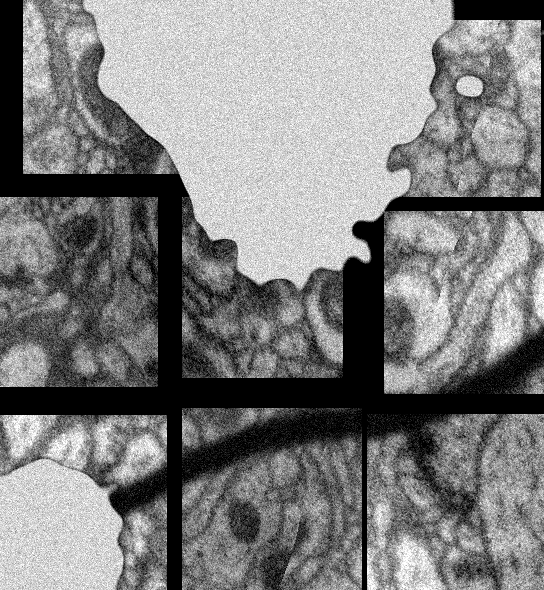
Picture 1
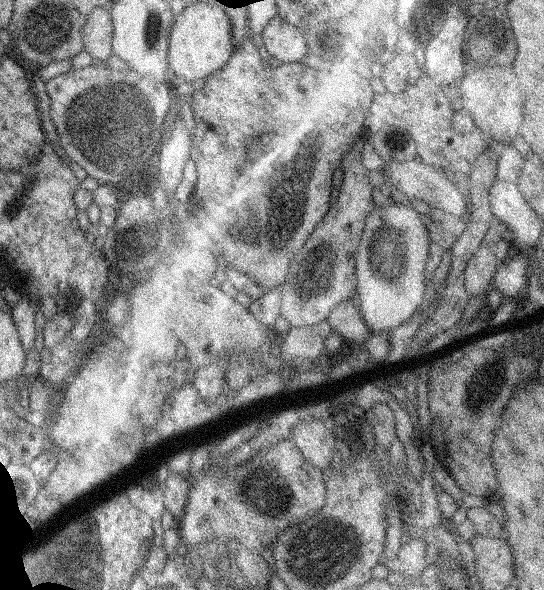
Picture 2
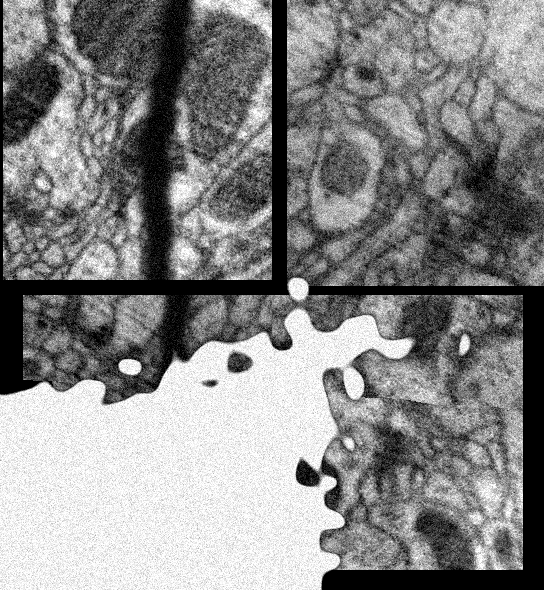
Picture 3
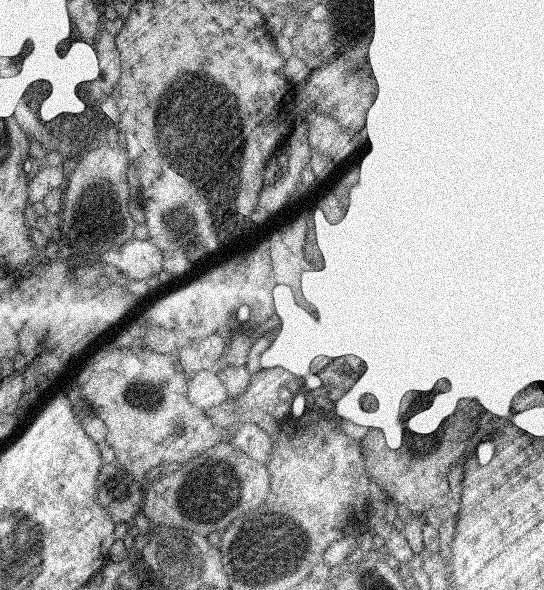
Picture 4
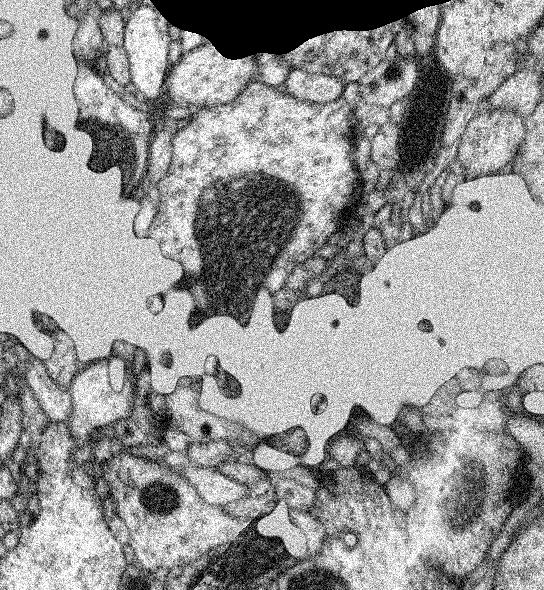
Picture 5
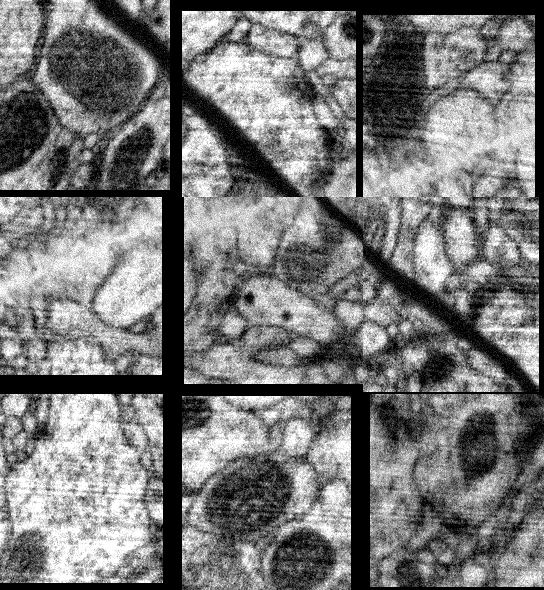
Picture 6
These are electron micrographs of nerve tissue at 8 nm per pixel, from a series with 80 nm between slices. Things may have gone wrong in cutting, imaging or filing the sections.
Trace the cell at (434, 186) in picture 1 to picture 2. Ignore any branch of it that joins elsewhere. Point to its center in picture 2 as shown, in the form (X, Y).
(425, 113)

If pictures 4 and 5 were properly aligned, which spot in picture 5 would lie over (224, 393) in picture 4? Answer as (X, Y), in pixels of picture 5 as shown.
(235, 490)

